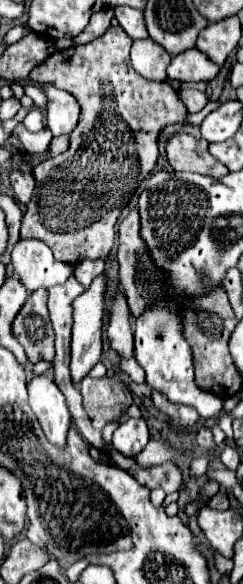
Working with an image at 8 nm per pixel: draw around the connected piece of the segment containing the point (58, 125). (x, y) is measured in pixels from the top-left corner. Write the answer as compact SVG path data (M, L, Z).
M39 85L39 89L47 95L47 127L51 129L53 137L69 135L77 125L79 103L75 103L71 93L55 89L55 85Z

